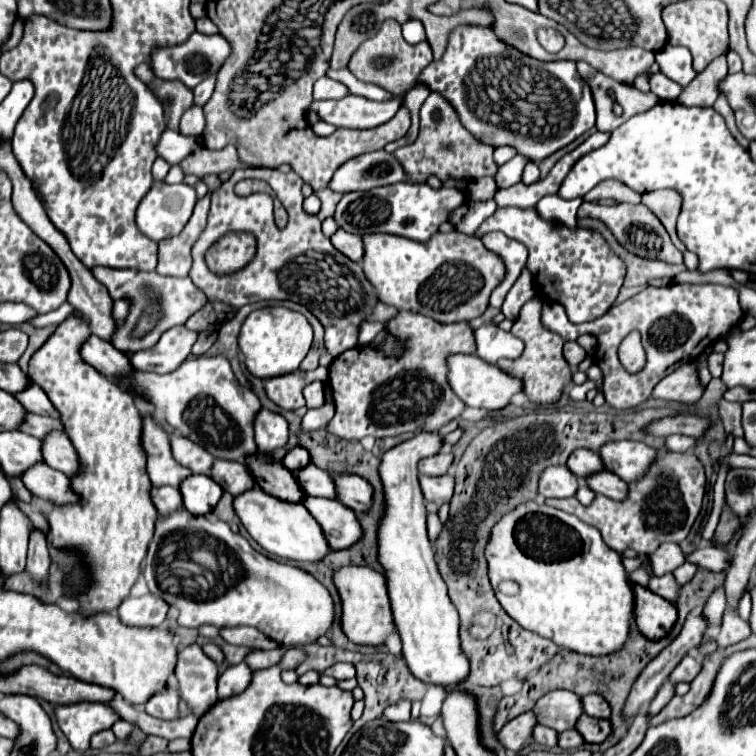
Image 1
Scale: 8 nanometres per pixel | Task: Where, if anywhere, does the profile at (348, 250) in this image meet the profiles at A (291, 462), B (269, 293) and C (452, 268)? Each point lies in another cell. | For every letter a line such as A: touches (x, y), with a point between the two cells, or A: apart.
A: apart
B: touches (342, 253)
C: touches (363, 249)

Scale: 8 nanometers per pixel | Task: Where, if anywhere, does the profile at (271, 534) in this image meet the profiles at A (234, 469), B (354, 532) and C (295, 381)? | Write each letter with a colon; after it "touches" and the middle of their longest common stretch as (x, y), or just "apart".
A: touches (244, 491)
B: touches (318, 524)
C: apart

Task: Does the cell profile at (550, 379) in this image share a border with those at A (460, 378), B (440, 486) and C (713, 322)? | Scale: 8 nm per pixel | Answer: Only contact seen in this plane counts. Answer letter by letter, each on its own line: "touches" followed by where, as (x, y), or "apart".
A: touches (512, 375)
B: apart
C: touches (556, 333)

